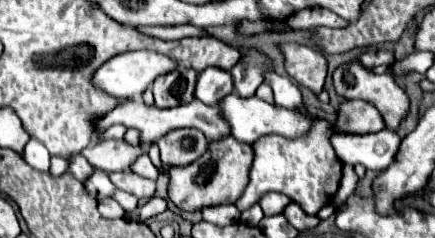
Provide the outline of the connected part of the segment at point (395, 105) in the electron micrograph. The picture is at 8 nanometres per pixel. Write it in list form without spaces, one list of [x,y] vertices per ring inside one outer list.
[[[344,61],[340,67],[334,69],[332,73],[332,81],[334,81],[334,89],[340,97],[344,99],[366,99],[366,101],[372,101],[380,113],[384,113],[384,121],[386,121],[386,127],[390,127],[392,131],[396,131],[400,119],[408,113],[408,97],[406,93],[394,83],[392,75],[386,73],[386,75],[376,75],[372,69],[364,67],[362,63],[354,63],[354,61]]]

